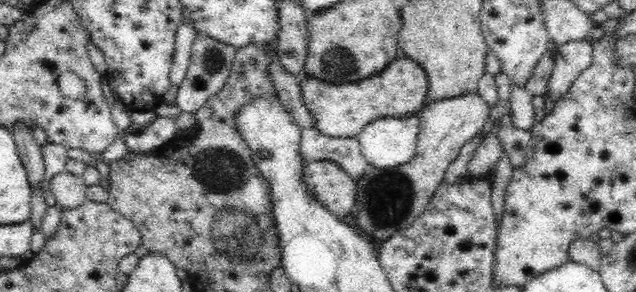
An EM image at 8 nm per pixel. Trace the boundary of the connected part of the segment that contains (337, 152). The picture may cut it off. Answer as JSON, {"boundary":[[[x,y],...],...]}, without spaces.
{"boundary":[[[303,128],[300,141],[300,151],[304,162],[316,160],[333,161],[338,163],[356,181],[361,180],[370,169],[370,163],[363,158],[359,141],[356,138],[331,138],[319,134],[319,131],[314,128]]]}

